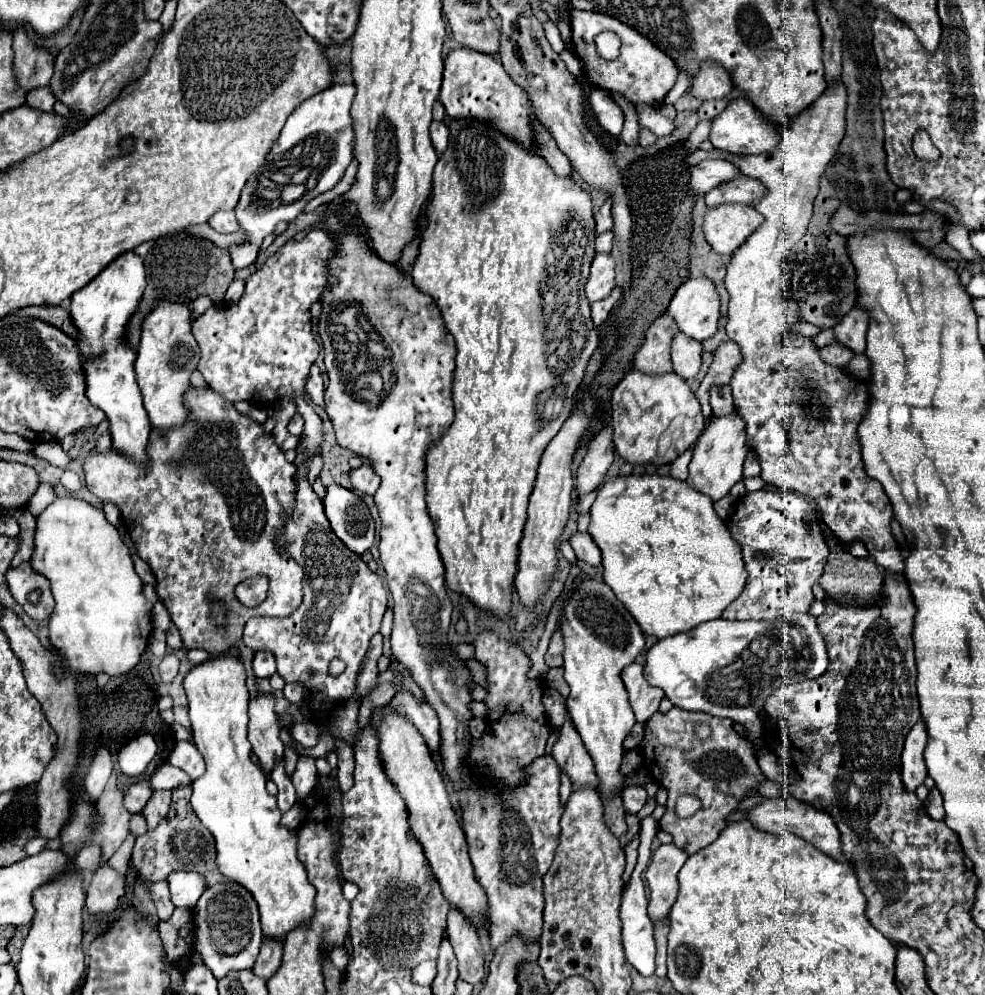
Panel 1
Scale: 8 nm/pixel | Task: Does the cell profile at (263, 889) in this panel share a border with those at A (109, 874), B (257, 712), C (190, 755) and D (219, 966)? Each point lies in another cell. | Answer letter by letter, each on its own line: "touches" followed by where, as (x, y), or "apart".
A: apart
B: touches (247, 726)
C: touches (202, 758)
D: touches (254, 900)

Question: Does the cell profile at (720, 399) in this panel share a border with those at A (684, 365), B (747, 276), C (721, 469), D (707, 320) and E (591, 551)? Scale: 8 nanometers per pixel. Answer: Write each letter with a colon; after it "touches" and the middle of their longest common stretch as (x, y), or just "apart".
A: apart
B: touches (733, 397)
C: touches (723, 414)
D: apart
E: apart

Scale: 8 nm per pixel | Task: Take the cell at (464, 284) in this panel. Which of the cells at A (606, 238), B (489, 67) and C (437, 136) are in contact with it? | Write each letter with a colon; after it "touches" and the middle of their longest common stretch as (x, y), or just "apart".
A: touches (594, 244)
B: touches (494, 128)
C: touches (448, 137)

